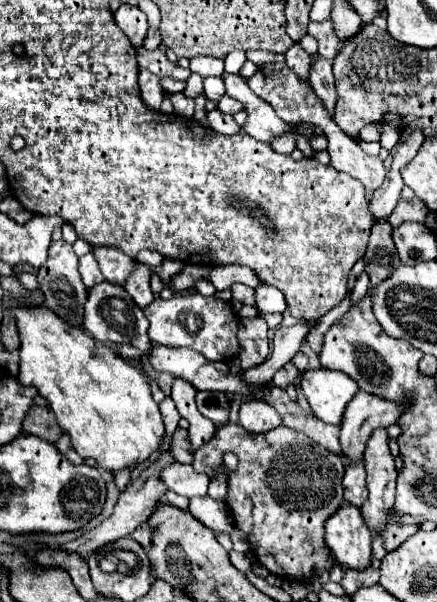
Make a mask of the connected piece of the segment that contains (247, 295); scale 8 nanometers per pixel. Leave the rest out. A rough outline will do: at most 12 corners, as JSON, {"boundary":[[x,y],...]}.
{"boundary":[[234,283],[232,297],[256,307],[254,289]]}

